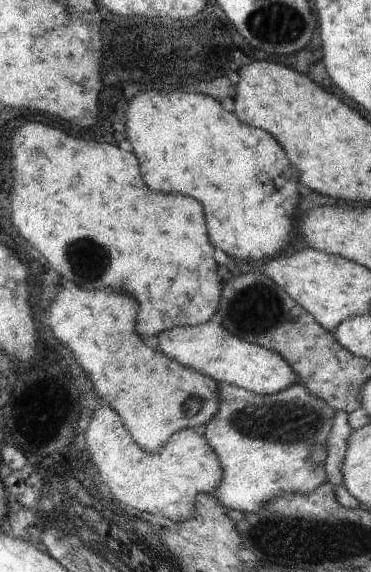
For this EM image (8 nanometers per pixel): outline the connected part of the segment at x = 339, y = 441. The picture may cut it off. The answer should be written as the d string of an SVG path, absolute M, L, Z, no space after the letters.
M337 410L333 427L331 427L327 441L325 441L327 459L325 459L323 469L325 469L327 482L334 487L343 485L341 465L343 465L343 459L345 459L345 453L347 453L349 435L353 430L347 423L347 418L348 412Z

